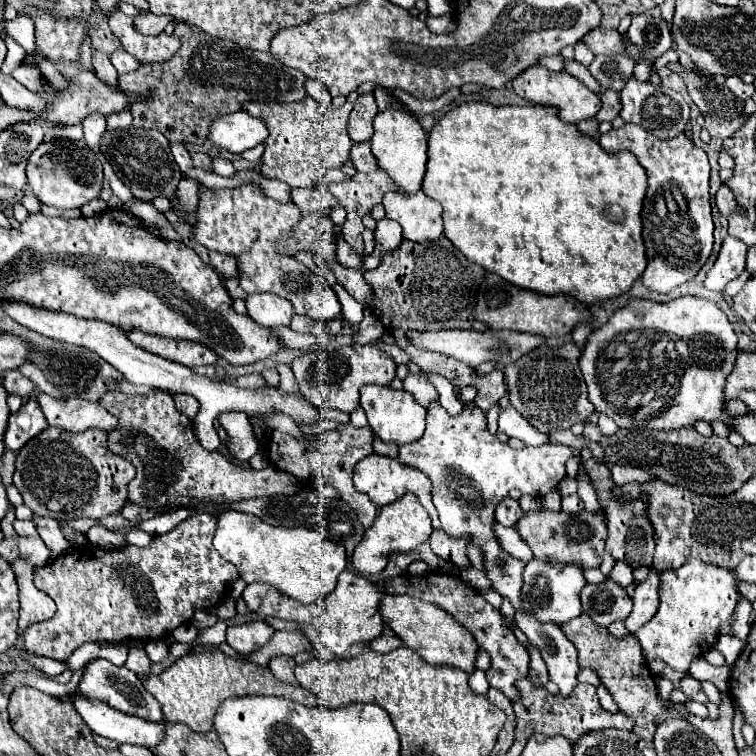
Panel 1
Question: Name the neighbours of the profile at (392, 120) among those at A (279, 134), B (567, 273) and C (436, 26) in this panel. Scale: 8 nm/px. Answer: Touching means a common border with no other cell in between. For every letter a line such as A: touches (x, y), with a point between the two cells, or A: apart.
A: apart
B: touches (425, 163)
C: apart

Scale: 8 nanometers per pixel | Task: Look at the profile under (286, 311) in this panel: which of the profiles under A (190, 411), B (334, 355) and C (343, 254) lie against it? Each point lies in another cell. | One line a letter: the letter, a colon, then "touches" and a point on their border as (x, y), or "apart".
A: apart
B: apart
C: apart

